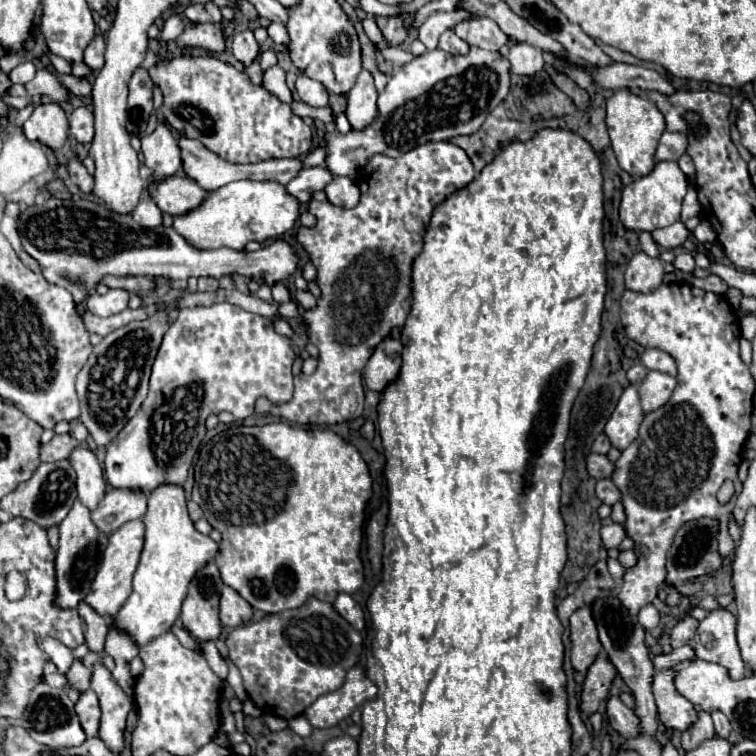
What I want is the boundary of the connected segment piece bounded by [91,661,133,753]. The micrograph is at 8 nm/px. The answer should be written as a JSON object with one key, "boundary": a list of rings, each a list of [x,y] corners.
{"boundary":[[[97,661],[93,665],[91,689],[97,693],[99,703],[101,703],[101,711],[103,711],[99,737],[105,741],[105,745],[111,751],[121,753],[121,749],[125,745],[125,739],[123,739],[125,719],[127,719],[129,711],[133,709],[133,701],[117,685],[117,681],[111,675],[111,671],[101,661]]]}

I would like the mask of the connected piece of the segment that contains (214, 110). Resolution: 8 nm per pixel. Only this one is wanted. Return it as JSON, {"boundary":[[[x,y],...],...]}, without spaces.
{"boundary":[[[181,55],[149,69],[153,83],[163,93],[161,115],[165,123],[189,139],[201,141],[209,151],[231,163],[259,163],[277,157],[305,157],[313,145],[313,131],[287,103],[281,103],[263,85],[253,85],[245,71],[217,59],[215,55]]]}

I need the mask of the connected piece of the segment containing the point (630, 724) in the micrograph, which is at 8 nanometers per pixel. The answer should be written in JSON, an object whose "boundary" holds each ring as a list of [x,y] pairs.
{"boundary":[[[617,695],[609,697],[607,719],[609,719],[611,727],[615,731],[619,731],[627,739],[631,739],[631,737],[635,737],[639,733],[639,719],[635,717],[635,713],[629,707],[625,707],[621,703],[621,699]]]}

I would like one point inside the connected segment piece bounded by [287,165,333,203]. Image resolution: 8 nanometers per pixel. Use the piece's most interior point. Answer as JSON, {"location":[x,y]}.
{"location":[312,179]}

